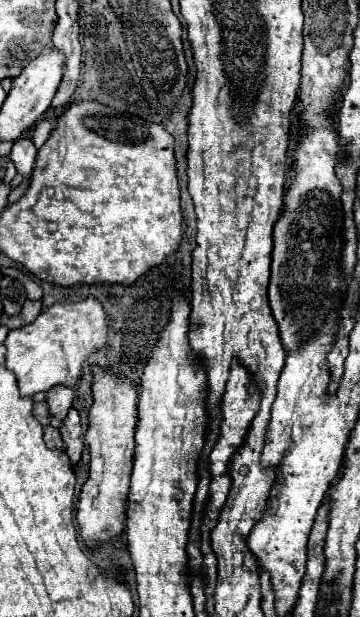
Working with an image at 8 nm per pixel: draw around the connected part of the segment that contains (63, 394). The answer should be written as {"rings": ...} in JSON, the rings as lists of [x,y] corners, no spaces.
{"rings":[[[57,385],[57,387],[53,387],[53,389],[47,391],[49,411],[57,419],[65,419],[67,417],[67,411],[73,407],[73,399],[75,399],[73,389],[69,389],[65,385]]]}

